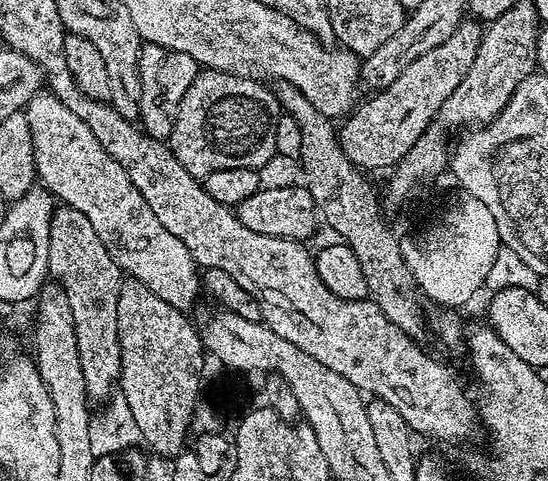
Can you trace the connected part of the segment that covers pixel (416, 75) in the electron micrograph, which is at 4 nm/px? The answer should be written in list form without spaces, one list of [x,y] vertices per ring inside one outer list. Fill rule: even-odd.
[[[480,22],[461,23],[459,29],[447,41],[443,41],[443,45],[439,45],[425,53],[423,57],[413,61],[407,69],[403,69],[403,73],[399,77],[395,77],[395,81],[389,87],[378,90],[374,94],[377,95],[374,99],[367,100],[365,104],[362,102],[339,127],[341,148],[345,156],[366,173],[381,171],[384,167],[386,169],[396,167],[402,157],[409,152],[411,145],[415,145],[415,141],[419,141],[419,137],[423,137],[423,133],[432,125],[443,101],[447,101],[447,97],[451,97],[451,93],[455,93],[455,89],[459,89],[463,77],[467,77],[467,73],[479,53],[482,34],[483,27]]]

